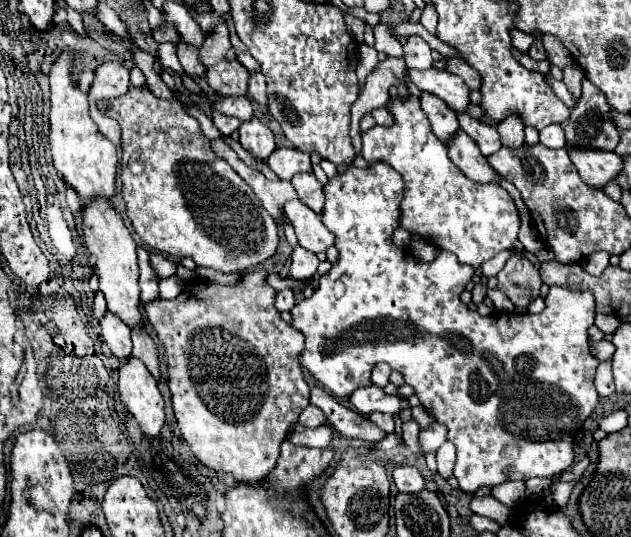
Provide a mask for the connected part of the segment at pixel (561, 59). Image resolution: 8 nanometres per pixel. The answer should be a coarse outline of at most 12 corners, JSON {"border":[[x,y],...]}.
{"border":[[542,34],[548,60],[566,68],[572,54],[556,36]]}

